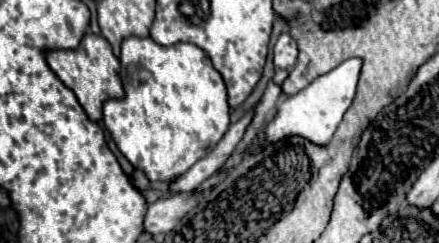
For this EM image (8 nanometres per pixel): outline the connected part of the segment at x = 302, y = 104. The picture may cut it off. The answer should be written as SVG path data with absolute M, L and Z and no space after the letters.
M348 58L334 70L312 80L304 90L282 100L276 106L276 114L272 116L272 120L268 120L264 124L264 128L258 132L256 140L244 150L244 156L256 154L256 152L264 150L264 146L280 142L288 136L300 136L316 146L326 146L332 140L338 124L342 122L342 116L346 114L346 110L350 108L350 104L354 100L360 68L362 68L362 58Z

